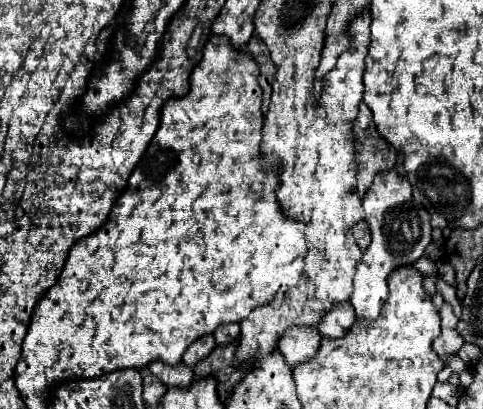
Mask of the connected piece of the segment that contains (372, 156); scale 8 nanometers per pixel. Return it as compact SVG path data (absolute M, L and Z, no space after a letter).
M364 102L360 104L360 114L354 120L352 132L356 152L356 176L358 176L354 190L360 196L364 196L376 174L394 168L396 152L392 152L392 148L388 148L376 134L372 112L366 108Z

